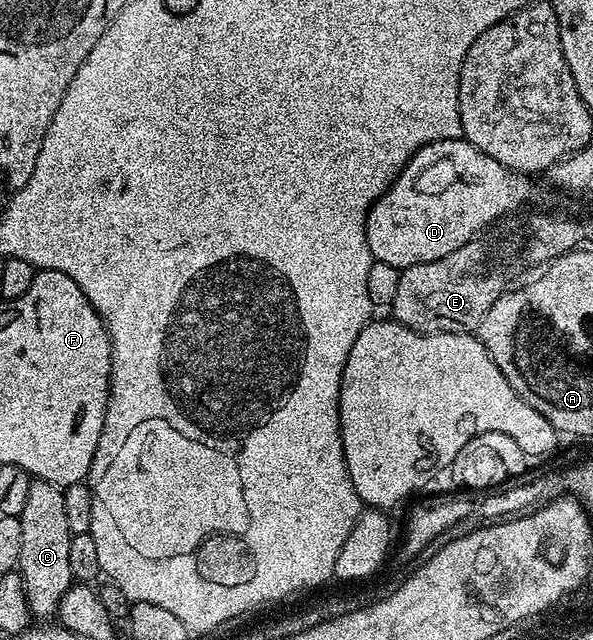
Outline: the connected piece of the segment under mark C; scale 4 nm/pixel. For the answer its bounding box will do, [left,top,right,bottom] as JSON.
[18,480,74,618]

